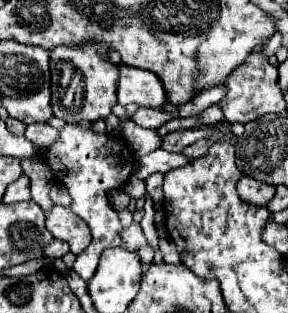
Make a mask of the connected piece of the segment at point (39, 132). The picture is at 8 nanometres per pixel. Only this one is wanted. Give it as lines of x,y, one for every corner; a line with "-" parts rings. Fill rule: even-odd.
37,123
37,125
27,125
25,137
31,143
35,143
35,147
49,147
59,137
59,131
53,129
51,125
47,125
47,123
43,123
43,125

